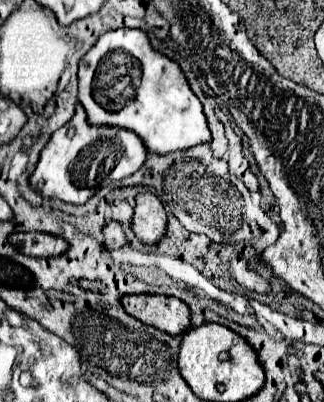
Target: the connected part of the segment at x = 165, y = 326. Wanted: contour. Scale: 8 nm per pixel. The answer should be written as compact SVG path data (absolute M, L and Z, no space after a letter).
M124 295L122 307L136 319L170 335L182 335L190 327L188 305L168 295Z

